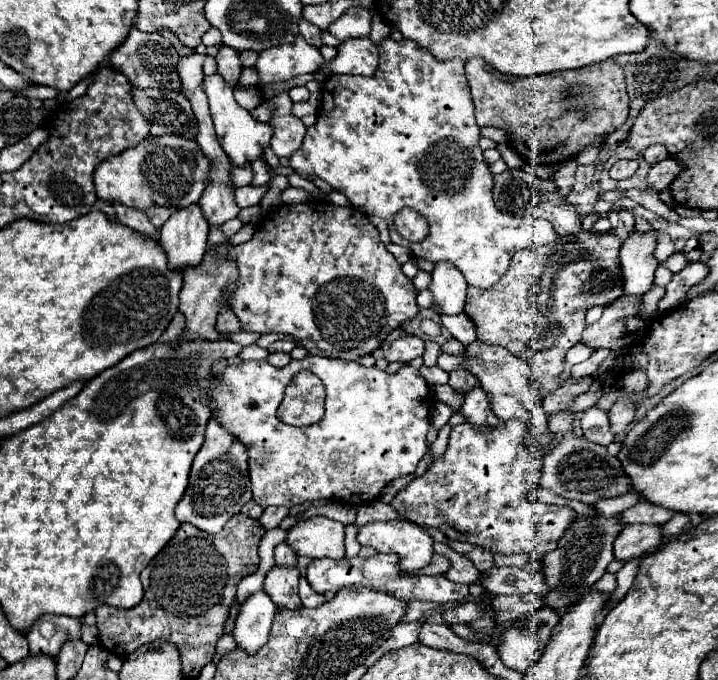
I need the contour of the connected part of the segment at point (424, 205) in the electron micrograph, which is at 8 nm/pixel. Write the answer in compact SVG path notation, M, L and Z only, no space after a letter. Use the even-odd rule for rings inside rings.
M384 38L378 50L380 50L380 64L378 64L378 70L376 70L374 76L370 76L370 78L364 78L364 76L328 76L328 80L324 82L324 88L322 88L322 106L318 110L318 122L306 130L302 148L296 150L290 156L290 168L296 174L300 174L302 178L314 178L316 176L316 178L326 180L330 186L334 186L334 190L342 192L352 202L354 208L362 208L368 216L380 216L380 218L384 218L388 222L388 226L390 226L391 242L410 248L416 258L426 258L430 262L448 260L448 262L452 262L464 274L468 286L490 288L490 286L494 286L500 280L500 276L504 276L504 272L506 272L506 268L510 264L510 258L516 252L528 250L528 248L536 248L536 246L544 246L544 244L550 244L550 242L556 242L560 236L556 234L556 230L552 228L552 224L548 224L548 220L544 220L544 218L536 218L536 216L530 216L530 218L514 218L514 216L508 216L508 214L502 214L502 212L496 210L494 200L492 200L494 180L492 180L492 174L490 174L488 164L482 158L482 150L478 146L480 128L478 128L478 124L474 120L474 104L472 104L470 88L468 88L468 82L466 82L466 74L464 74L464 60L454 58L454 60L440 62L426 48L420 48L412 40L396 42L392 38ZM402 208L412 208L416 212L420 212L420 216L424 216L428 220L430 232L428 232L428 236L422 242L410 242L410 240L406 240L406 238L402 238L398 234L398 230L394 226L394 216Z

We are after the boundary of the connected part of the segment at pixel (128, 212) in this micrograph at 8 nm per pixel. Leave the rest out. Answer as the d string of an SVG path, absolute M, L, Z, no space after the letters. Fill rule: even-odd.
M114 204L116 208L116 218L120 224L128 226L130 230L138 232L138 234L144 234L146 238L152 238L152 240L158 240L160 238L160 232L158 228L154 228L148 220L148 216L136 208L128 208L124 204Z

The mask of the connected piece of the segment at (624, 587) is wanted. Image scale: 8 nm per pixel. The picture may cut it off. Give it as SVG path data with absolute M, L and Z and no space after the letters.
M640 558L628 560L628 562L624 564L624 568L616 574L616 582L618 582L618 586L616 586L616 590L614 590L614 592L610 592L610 594L608 594L608 608L612 608L614 604L618 604L618 602L628 594L628 590L630 590L630 586L632 586L632 582L634 582L634 578L636 578L638 564L640 564Z

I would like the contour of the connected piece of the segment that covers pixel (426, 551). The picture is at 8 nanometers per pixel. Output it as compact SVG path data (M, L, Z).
M408 520L370 522L358 530L358 542L378 552L394 552L400 556L404 572L422 570L432 560L432 538Z

